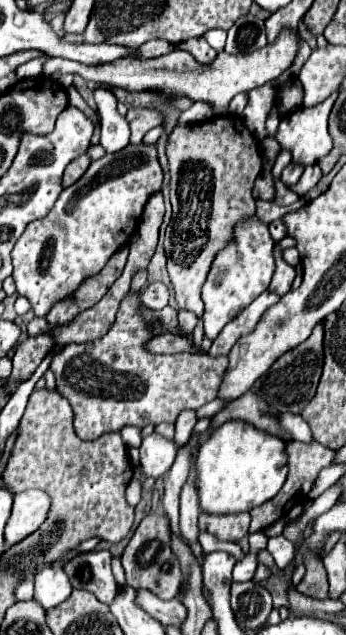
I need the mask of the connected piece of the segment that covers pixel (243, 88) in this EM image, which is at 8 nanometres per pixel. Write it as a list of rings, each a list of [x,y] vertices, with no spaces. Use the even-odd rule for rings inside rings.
[[[282,32],[280,38],[272,46],[264,46],[262,50],[240,54],[240,56],[220,52],[212,64],[200,64],[194,60],[190,52],[176,48],[170,54],[158,56],[158,58],[148,58],[148,60],[120,58],[120,60],[104,62],[104,64],[82,64],[82,62],[66,60],[66,58],[48,58],[44,62],[44,74],[52,80],[58,80],[62,74],[78,74],[92,82],[100,82],[106,86],[120,86],[120,88],[136,90],[136,92],[158,90],[166,96],[186,94],[194,100],[206,100],[214,104],[216,114],[226,114],[228,112],[226,106],[232,96],[264,86],[266,82],[272,82],[274,78],[278,78],[294,60],[296,50],[298,50],[296,38],[290,32]]]

